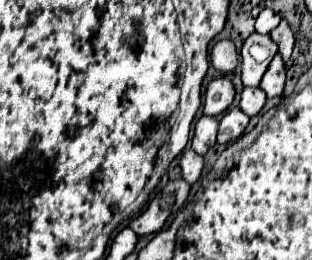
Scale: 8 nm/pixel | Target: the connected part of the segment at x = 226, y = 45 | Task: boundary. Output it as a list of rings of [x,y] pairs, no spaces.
[[[232,40],[216,42],[210,52],[210,64],[222,74],[234,72],[238,66],[238,52],[236,52],[234,42]]]

